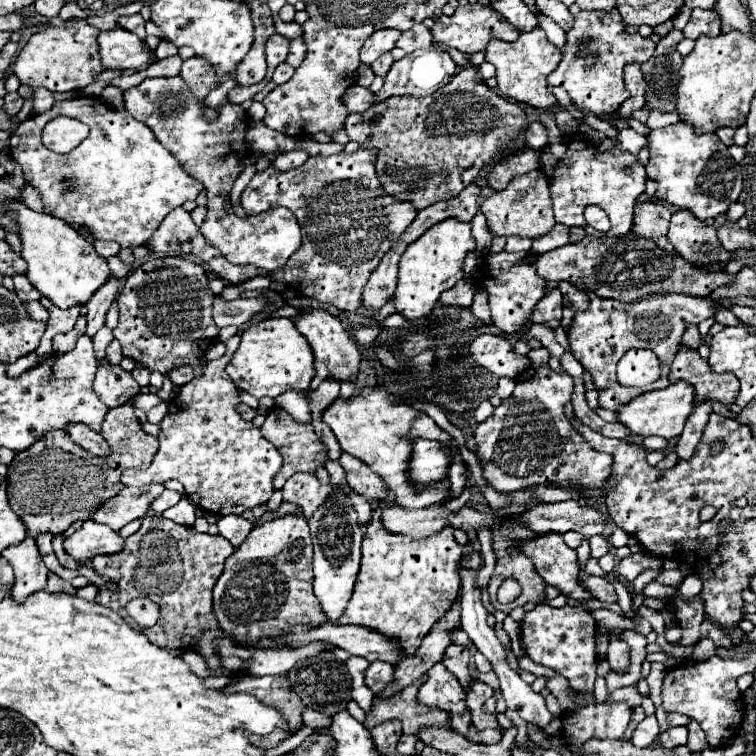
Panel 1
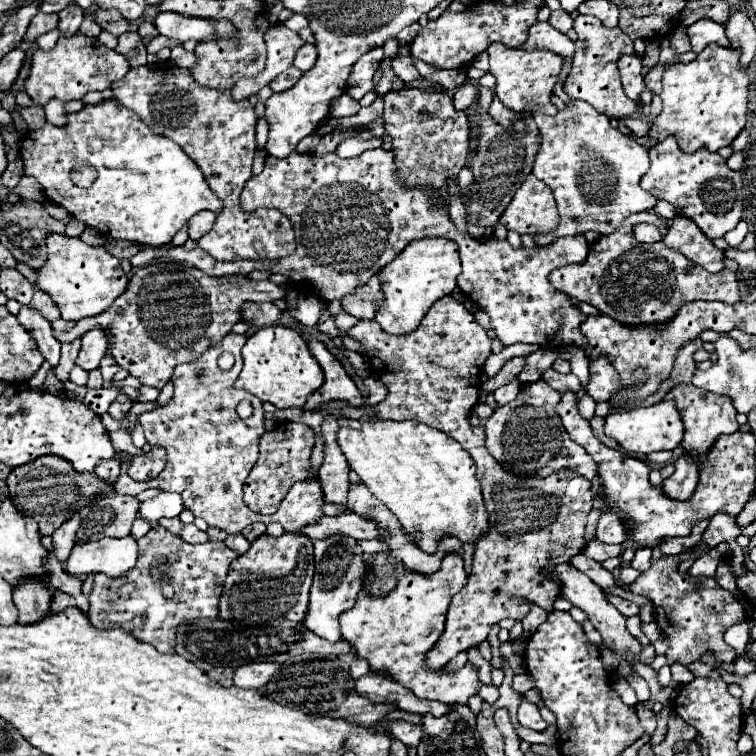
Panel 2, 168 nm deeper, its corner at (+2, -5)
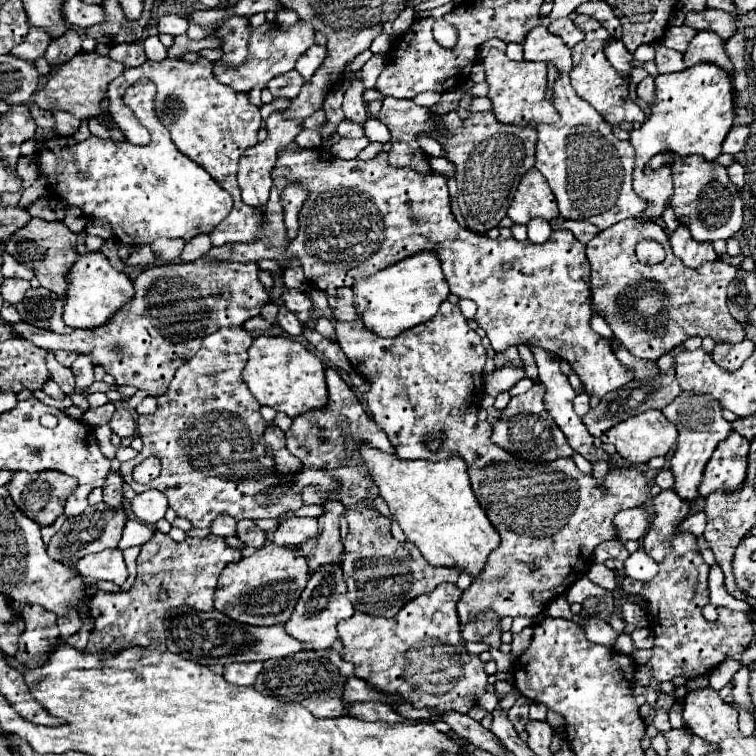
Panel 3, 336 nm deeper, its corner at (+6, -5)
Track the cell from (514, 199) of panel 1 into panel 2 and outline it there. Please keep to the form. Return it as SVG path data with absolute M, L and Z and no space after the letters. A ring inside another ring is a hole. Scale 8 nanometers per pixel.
M529 174L501 214L499 222L517 234L543 236L553 232L559 224L559 212L549 186Z

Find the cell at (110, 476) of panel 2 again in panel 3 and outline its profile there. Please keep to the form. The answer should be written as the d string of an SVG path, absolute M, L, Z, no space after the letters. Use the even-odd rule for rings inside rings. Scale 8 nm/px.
M111 472L103 486L103 502L111 508L123 508L123 492L121 492L123 480L117 472Z

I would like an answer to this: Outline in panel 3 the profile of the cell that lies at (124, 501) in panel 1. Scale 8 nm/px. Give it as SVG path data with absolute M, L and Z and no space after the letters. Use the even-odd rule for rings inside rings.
M105 502L87 506L77 518L65 520L65 524L59 528L59 532L53 534L51 542L47 544L47 554L65 566L73 566L77 560L85 558L87 554L95 554L95 552L107 550L107 548L117 548L125 522L127 522L125 510L111 508Z

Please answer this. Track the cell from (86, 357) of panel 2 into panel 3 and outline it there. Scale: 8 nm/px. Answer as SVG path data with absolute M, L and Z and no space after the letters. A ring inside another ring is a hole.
M81 354L73 366L71 366L75 378L77 378L77 388L83 392L85 388L89 388L93 384L93 364L91 364L91 358Z

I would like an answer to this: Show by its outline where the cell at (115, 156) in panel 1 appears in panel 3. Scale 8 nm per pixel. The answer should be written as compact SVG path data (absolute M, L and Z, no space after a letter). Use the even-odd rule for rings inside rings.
M135 82L123 100L149 130L149 146L135 146L131 142L115 144L113 140L101 140L97 136L85 142L57 136L45 144L59 148L45 148L37 154L39 172L51 182L51 190L67 204L79 206L89 218L107 220L121 244L151 244L161 236L189 242L199 234L209 234L233 206L229 192L175 148L169 130L155 114L153 82Z

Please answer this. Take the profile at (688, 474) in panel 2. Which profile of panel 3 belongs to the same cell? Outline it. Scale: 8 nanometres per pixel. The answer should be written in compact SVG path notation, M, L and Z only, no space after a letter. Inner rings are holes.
M663 490L659 496L655 496L653 498L653 504L655 504L655 520L653 520L653 524L651 524L651 528L649 528L649 532L647 532L647 536L643 538L643 548L645 548L645 552L659 564L659 572L651 578L651 580L647 580L647 582L641 582L641 580L633 580L633 578L625 578L623 580L623 590L627 592L627 594L637 594L637 596L641 596L641 598L645 598L645 602L647 602L647 612L651 614L649 616L649 622L651 622L651 630L653 630L653 636L655 636L655 644L653 644L653 656L651 656L651 662L649 662L649 666L651 666L651 674L653 674L653 678L659 682L665 682L665 680L671 680L671 678L675 678L675 676L685 676L685 678L697 678L697 676L703 676L703 674L707 674L707 672L711 672L713 668L715 668L715 664L721 664L723 660L727 660L727 658L733 658L733 660L741 660L741 654L745 652L745 648L751 644L751 640L753 640L753 622L749 620L749 614L747 612L733 612L733 610L727 610L727 608L719 608L719 620L715 622L715 624L711 624L711 622L707 622L705 618L703 618L703 614L701 614L701 608L705 606L705 604L709 604L709 590L707 590L707 574L709 574L709 564L705 564L705 560L703 560L703 556L701 556L701 552L699 552L699 548L697 548L697 538L691 534L691 532L679 532L679 524L687 518L687 514L689 514L689 504L685 502L685 500L681 500L677 494L675 494L675 490Z

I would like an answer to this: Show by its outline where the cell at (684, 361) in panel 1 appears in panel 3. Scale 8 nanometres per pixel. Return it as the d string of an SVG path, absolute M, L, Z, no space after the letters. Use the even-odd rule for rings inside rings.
M683 392L681 396L677 396L671 404L667 404L663 410L665 418L669 418L677 430L679 430L679 438L677 438L677 450L671 458L671 472L675 476L675 486L673 490L679 494L679 498L683 498L685 502L693 504L695 498L699 496L697 486L703 478L703 470L705 464L709 462L713 450L717 448L717 444L721 440L725 440L733 430L731 424L721 416L721 406L715 398L709 396L697 396L697 394L689 394Z

